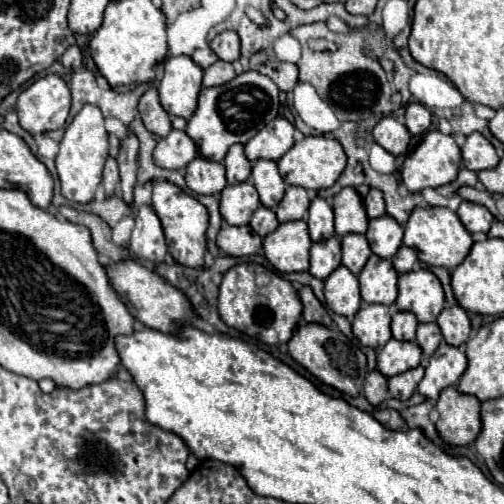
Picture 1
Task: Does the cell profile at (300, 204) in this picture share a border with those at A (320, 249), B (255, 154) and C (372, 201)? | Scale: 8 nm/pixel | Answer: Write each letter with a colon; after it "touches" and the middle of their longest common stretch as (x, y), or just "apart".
A: apart
B: apart
C: apart

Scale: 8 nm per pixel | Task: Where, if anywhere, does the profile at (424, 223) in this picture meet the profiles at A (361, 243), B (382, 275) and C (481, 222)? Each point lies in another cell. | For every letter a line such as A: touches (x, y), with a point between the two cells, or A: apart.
A: apart
B: apart
C: touches (463, 223)

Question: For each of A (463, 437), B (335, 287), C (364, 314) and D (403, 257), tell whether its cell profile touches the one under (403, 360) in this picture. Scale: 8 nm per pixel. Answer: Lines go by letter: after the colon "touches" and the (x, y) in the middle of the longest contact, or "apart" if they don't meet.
A: apart
B: apart
C: touches (384, 344)
D: apart

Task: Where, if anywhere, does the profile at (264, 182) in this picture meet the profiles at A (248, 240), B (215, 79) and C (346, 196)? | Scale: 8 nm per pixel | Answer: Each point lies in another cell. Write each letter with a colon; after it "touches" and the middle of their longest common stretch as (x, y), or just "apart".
A: apart
B: apart
C: apart

